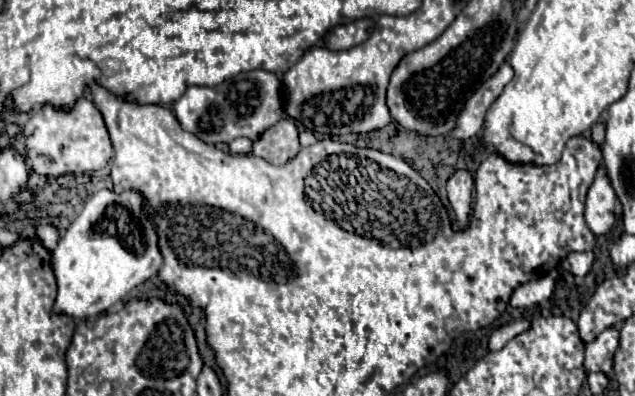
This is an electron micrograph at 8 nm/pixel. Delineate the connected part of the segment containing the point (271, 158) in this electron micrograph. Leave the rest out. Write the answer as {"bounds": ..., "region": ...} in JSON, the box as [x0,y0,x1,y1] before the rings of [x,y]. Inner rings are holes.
{"bounds":[252,119,300,165],"region":[[[282,119],[274,127],[266,129],[252,147],[252,153],[266,159],[272,165],[284,165],[300,151],[298,129],[292,119]]]}

